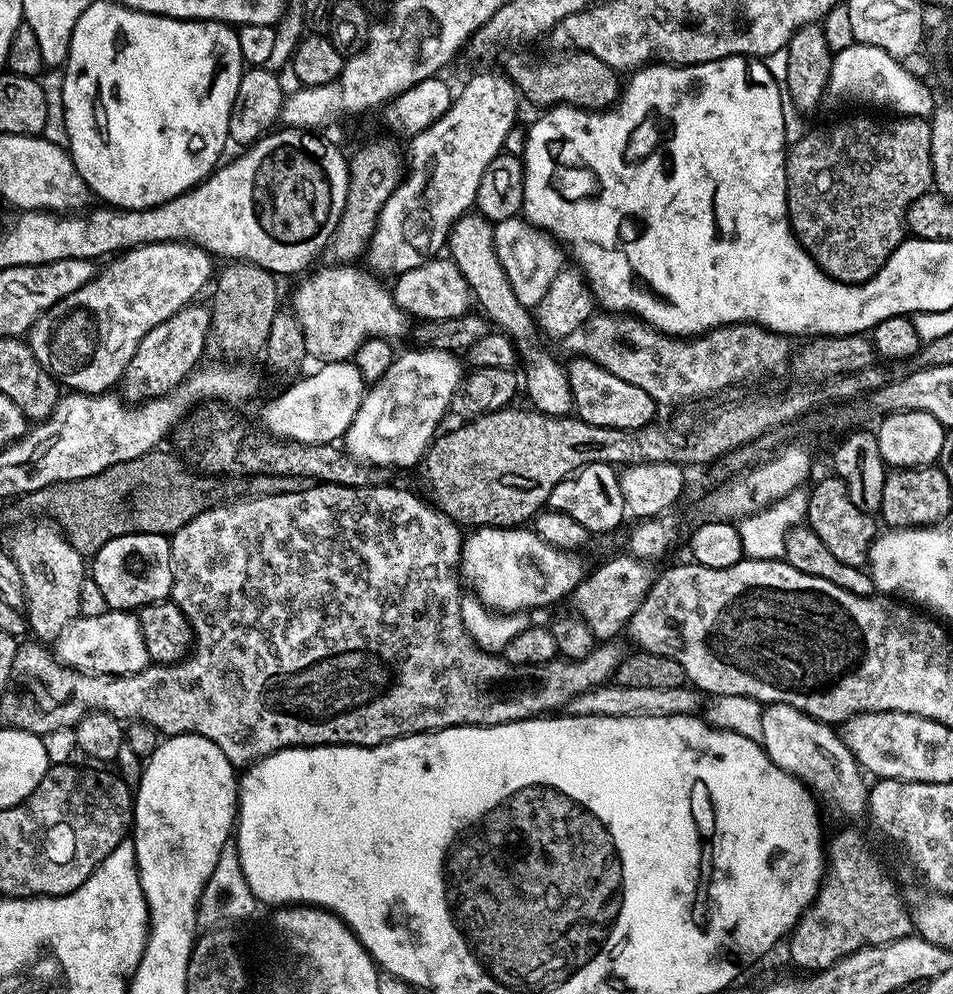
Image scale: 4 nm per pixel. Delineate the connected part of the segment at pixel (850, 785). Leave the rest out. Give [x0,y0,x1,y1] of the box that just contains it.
[760,704,869,820]

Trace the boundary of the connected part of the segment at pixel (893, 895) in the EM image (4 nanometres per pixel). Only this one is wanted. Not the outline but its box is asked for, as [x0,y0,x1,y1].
[786,832,914,974]

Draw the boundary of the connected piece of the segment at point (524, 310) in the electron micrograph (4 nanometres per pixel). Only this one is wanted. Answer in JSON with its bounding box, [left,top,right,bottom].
[446,214,573,416]

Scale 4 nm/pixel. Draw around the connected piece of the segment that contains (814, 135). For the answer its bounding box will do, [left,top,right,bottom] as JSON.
[786,116,933,284]

